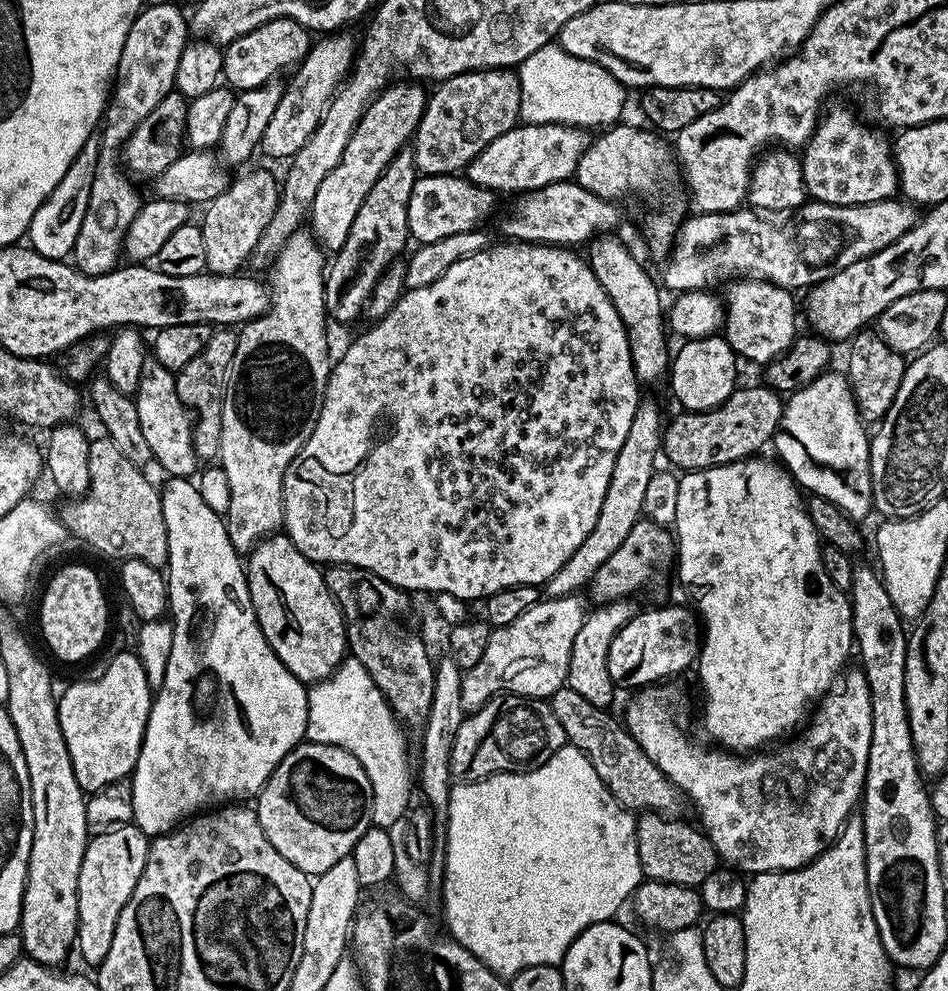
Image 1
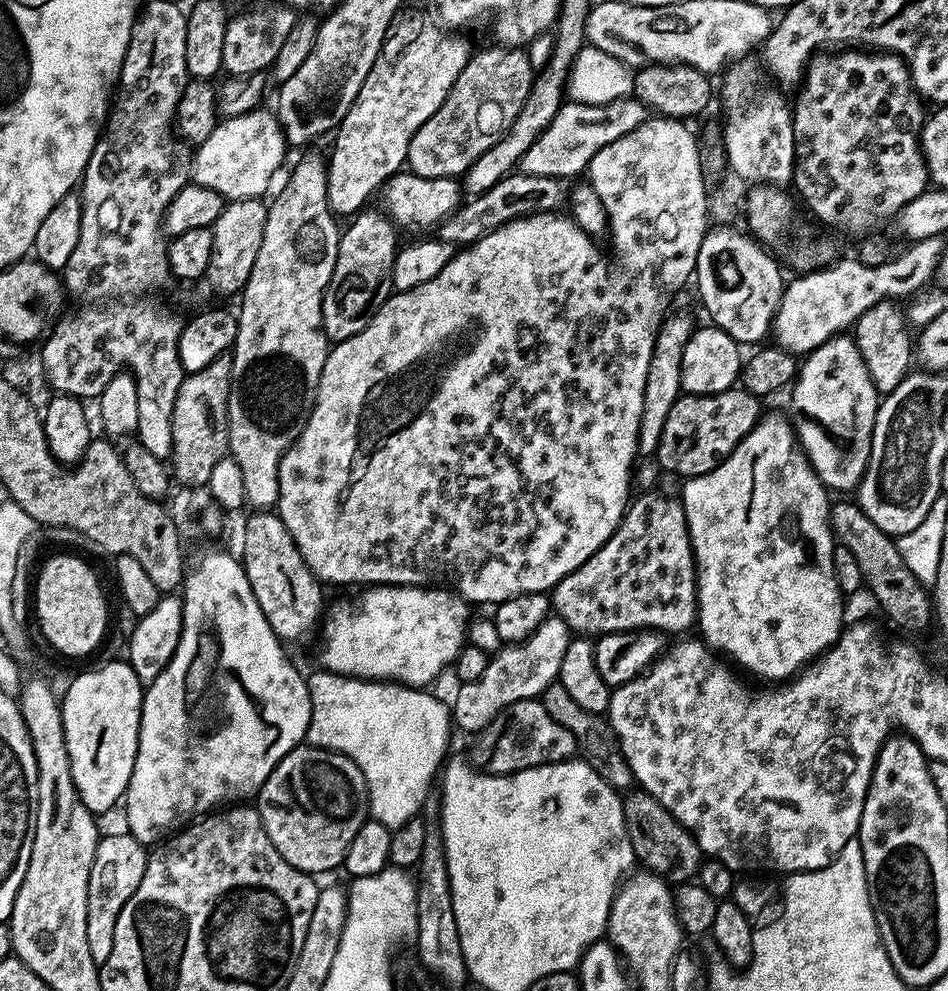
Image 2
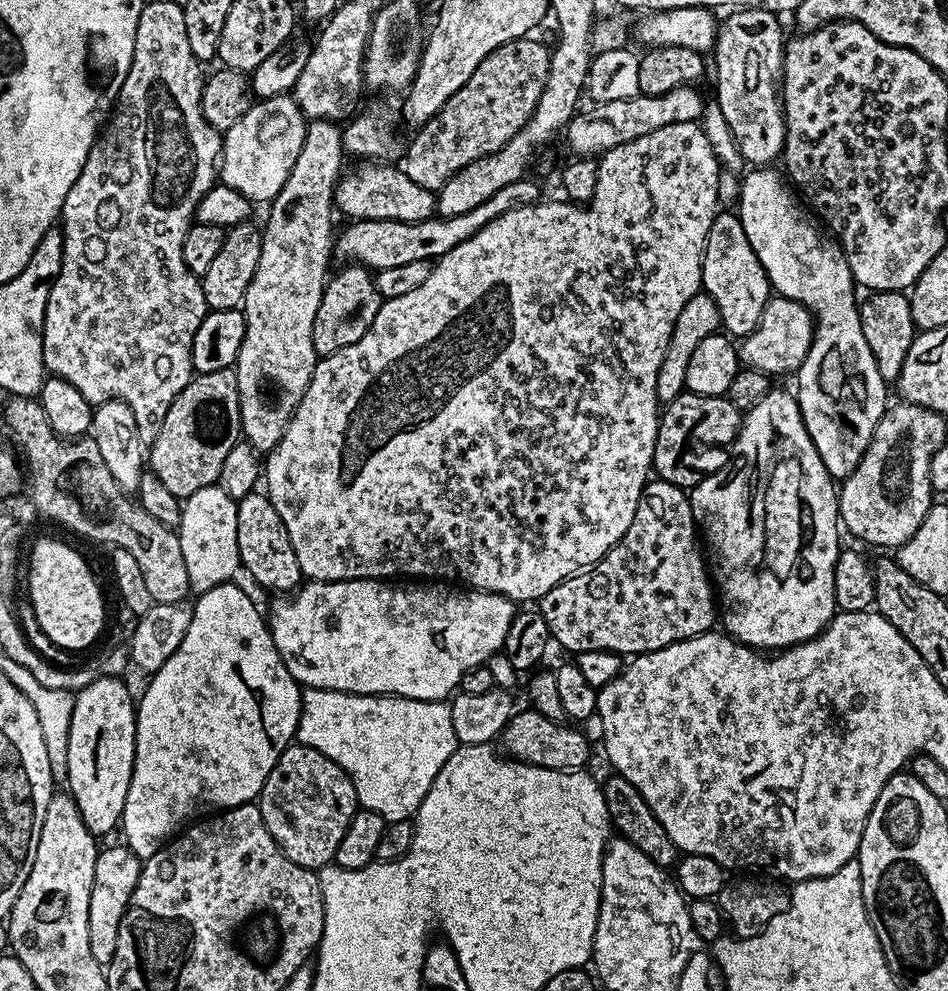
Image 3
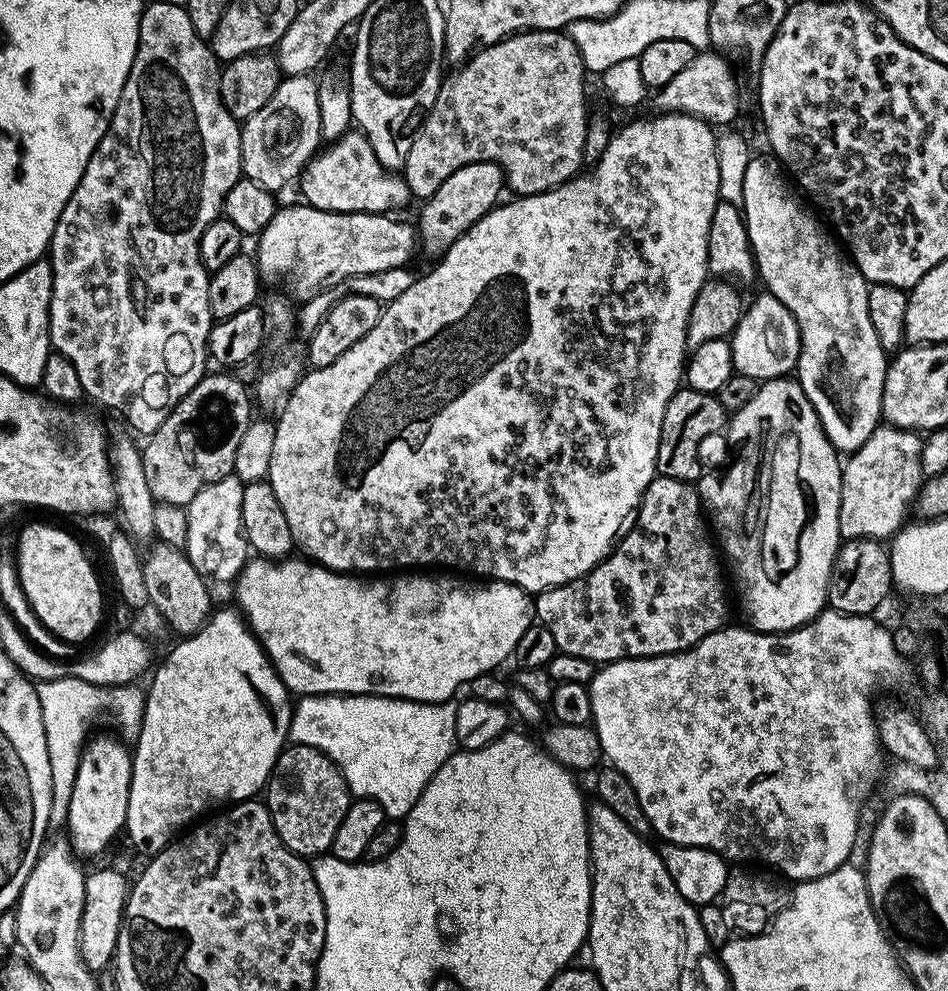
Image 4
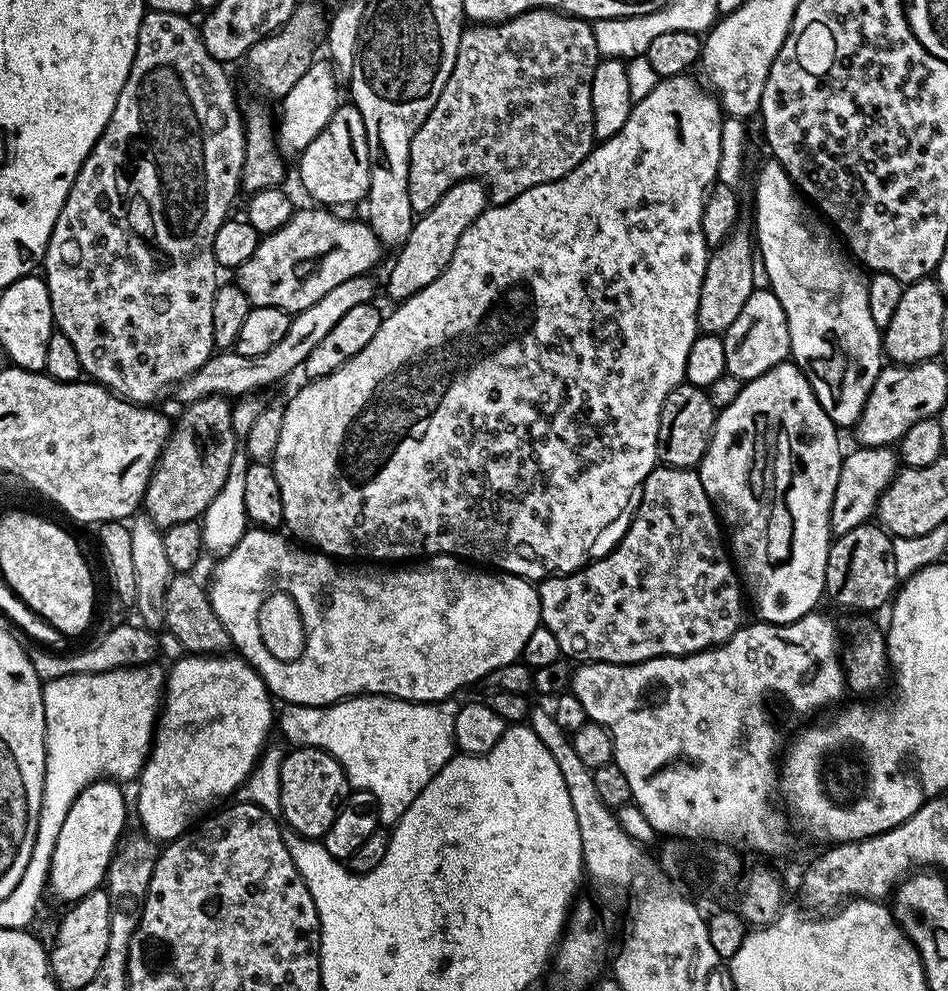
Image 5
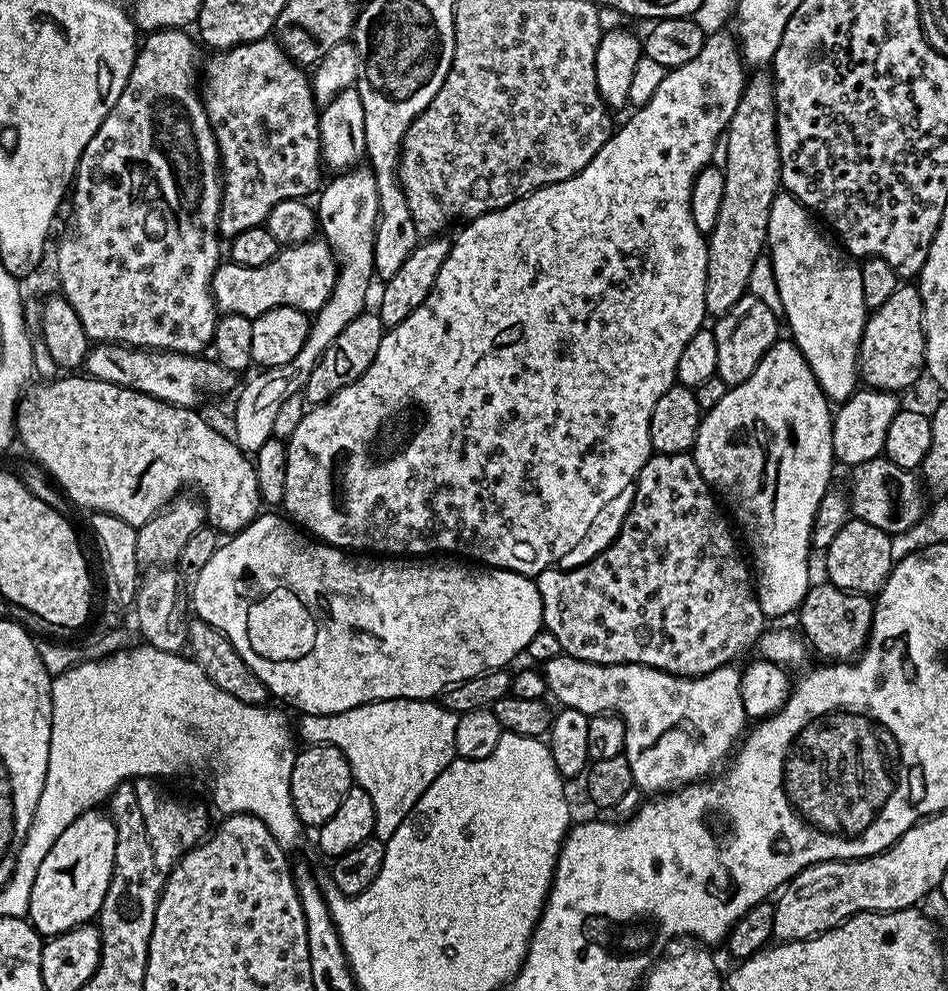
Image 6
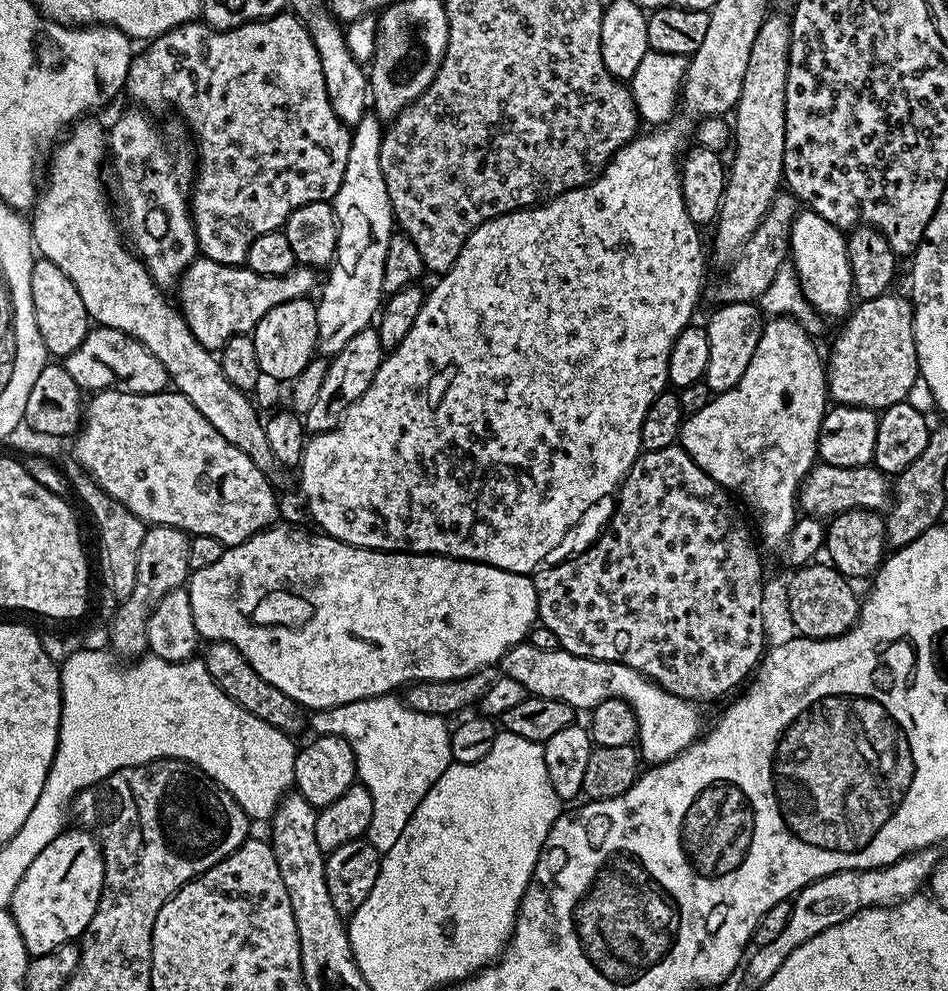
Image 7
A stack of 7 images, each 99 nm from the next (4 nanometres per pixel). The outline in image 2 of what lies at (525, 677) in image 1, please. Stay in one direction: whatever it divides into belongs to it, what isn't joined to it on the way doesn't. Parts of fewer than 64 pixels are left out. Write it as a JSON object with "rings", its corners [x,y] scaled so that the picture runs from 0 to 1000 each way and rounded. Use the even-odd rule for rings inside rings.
{"rings":[[[582,620],[568,632],[568,636],[552,650],[539,651],[538,658],[544,662],[523,660],[516,665],[513,676],[500,688],[492,688],[482,693],[481,703],[475,706],[475,717],[482,736],[495,741],[506,739],[532,714],[537,714],[547,706],[563,706],[573,703],[576,692],[588,689],[593,663],[601,639],[597,628]]]}

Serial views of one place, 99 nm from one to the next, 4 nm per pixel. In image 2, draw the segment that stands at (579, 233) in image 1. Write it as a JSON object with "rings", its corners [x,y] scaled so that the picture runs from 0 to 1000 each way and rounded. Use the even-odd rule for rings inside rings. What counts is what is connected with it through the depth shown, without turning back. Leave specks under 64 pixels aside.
{"rings":[[[534,177],[521,188],[517,188],[513,196],[491,201],[479,216],[464,225],[463,241],[478,248],[503,246],[509,238],[517,237],[539,222],[549,222],[552,218],[571,218],[573,214],[585,215],[590,211],[586,209],[594,207],[597,202],[597,190],[594,188],[584,179]]]}

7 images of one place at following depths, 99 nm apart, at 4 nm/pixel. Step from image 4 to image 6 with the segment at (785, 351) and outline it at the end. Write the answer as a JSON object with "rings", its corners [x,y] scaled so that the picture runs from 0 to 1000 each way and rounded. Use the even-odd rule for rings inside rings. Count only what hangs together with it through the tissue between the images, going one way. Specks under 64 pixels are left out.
{"rings":[[[786,297],[778,301],[778,305],[774,305],[774,309],[770,309],[765,319],[758,320],[750,332],[757,349],[755,378],[769,390],[787,385],[787,381],[795,377],[800,365],[804,365],[808,353],[812,353],[812,349],[816,349],[825,339],[825,327],[821,322],[820,312],[814,312],[804,300],[793,298]]]}

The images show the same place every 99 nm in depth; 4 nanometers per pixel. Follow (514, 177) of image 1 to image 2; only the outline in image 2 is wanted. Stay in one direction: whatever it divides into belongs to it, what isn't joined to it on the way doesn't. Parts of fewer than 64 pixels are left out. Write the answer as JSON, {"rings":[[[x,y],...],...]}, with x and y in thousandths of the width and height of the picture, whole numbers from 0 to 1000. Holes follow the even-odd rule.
{"rings":[[[670,99],[649,101],[642,105],[595,103],[581,121],[580,127],[563,141],[563,146],[552,156],[547,171],[552,177],[557,178],[604,181],[619,173],[620,165],[631,151],[652,139],[659,138],[665,132],[679,125],[685,117],[684,110]]]}

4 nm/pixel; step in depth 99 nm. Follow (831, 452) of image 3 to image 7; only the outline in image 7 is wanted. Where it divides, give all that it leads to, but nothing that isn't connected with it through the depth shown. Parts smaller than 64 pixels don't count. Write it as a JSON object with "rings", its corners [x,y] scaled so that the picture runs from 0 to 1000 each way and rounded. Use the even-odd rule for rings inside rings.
{"rings":[[[848,212],[835,226],[833,243],[833,266],[840,269],[839,282],[842,284],[847,302],[852,303],[865,315],[873,319],[889,320],[901,303],[895,243],[887,231],[881,230],[862,214]]]}

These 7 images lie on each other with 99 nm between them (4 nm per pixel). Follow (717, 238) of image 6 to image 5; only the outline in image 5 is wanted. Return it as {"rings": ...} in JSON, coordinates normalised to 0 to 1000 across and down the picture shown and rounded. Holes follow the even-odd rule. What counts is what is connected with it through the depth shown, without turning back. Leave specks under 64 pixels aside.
{"rings":[[[777,228],[773,230],[764,243],[750,251],[747,267],[745,268],[745,276],[741,281],[741,293],[736,297],[734,330],[739,336],[762,337],[774,326],[774,321],[778,321],[783,309],[787,309],[787,301],[791,301],[791,297],[797,294],[800,290],[797,274],[800,279],[800,254],[795,249],[794,235],[790,231],[788,234],[784,228]]]}

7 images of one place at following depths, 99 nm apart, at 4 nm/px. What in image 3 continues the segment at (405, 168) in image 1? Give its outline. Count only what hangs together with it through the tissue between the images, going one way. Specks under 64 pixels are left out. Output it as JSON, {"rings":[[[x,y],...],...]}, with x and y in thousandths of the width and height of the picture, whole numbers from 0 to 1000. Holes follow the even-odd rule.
{"rings":[[[374,264],[368,265],[359,275],[343,286],[340,305],[335,305],[335,317],[331,317],[331,353],[341,361],[365,349],[373,349],[395,325],[403,306],[393,275]]]}

